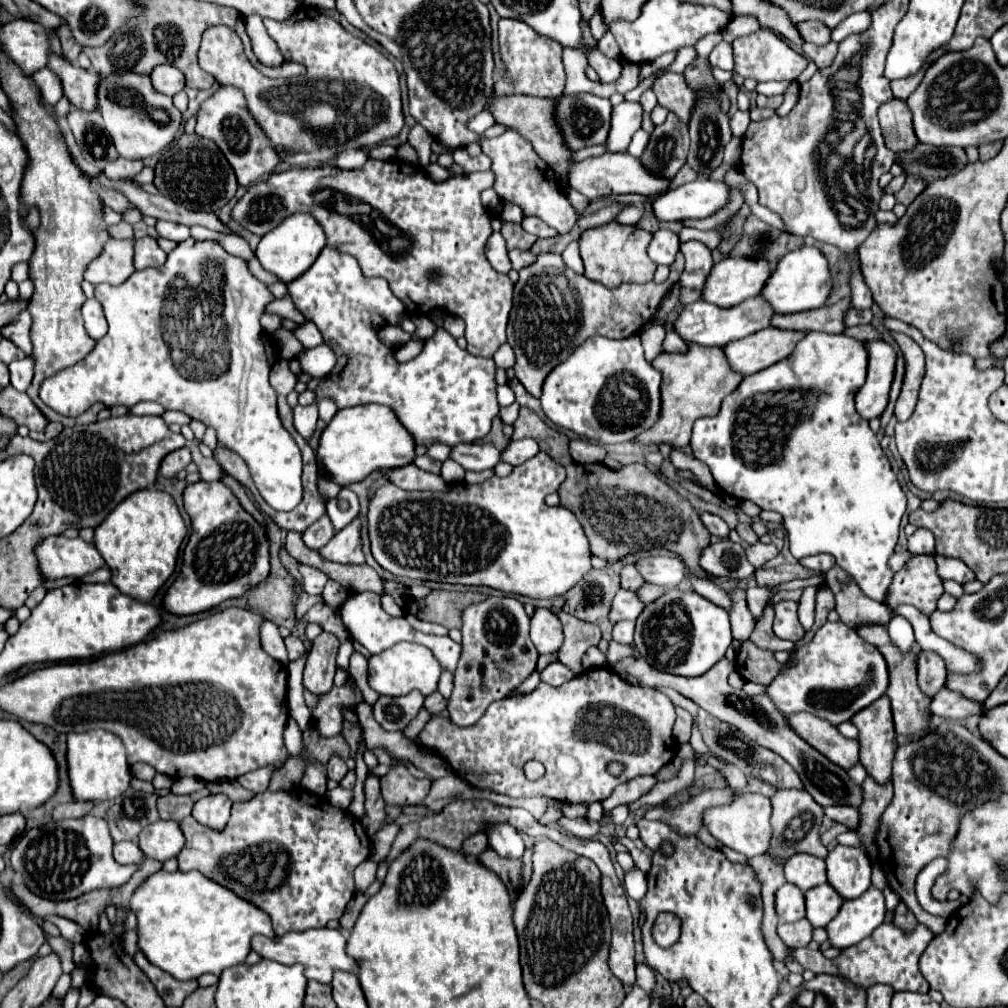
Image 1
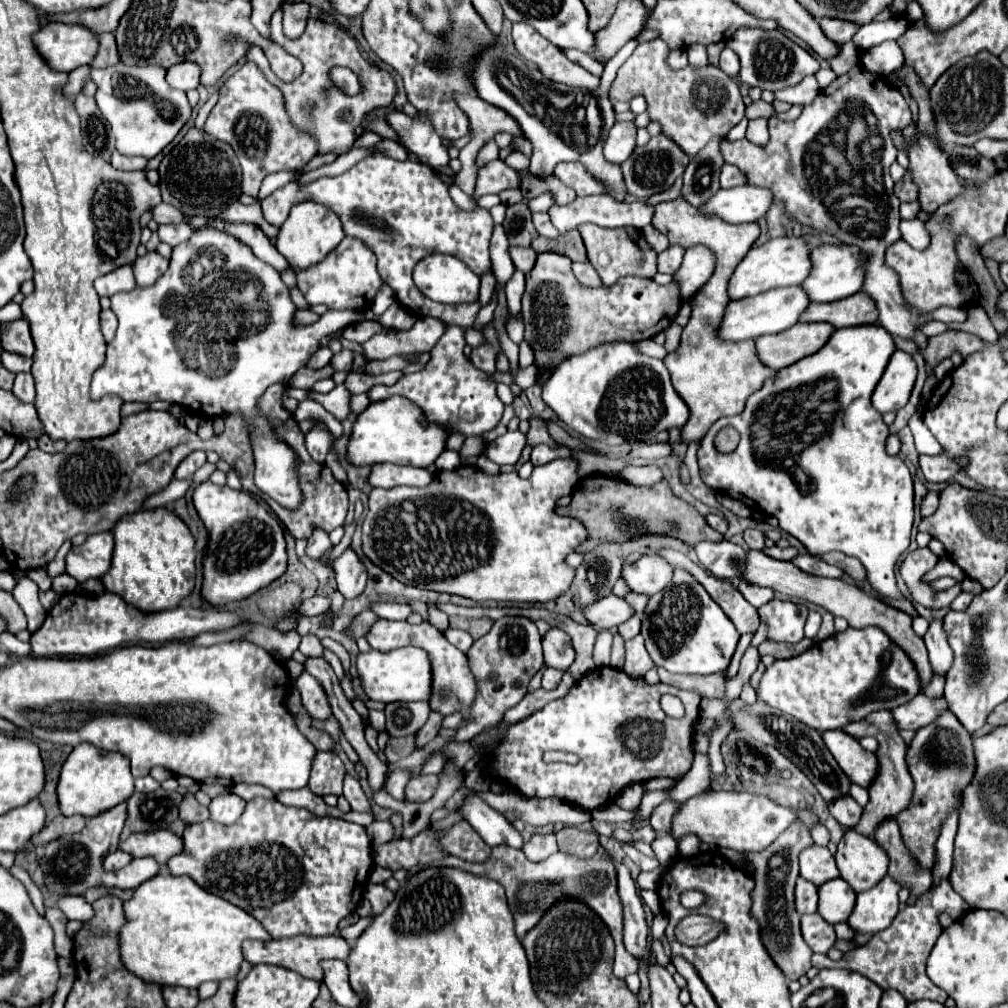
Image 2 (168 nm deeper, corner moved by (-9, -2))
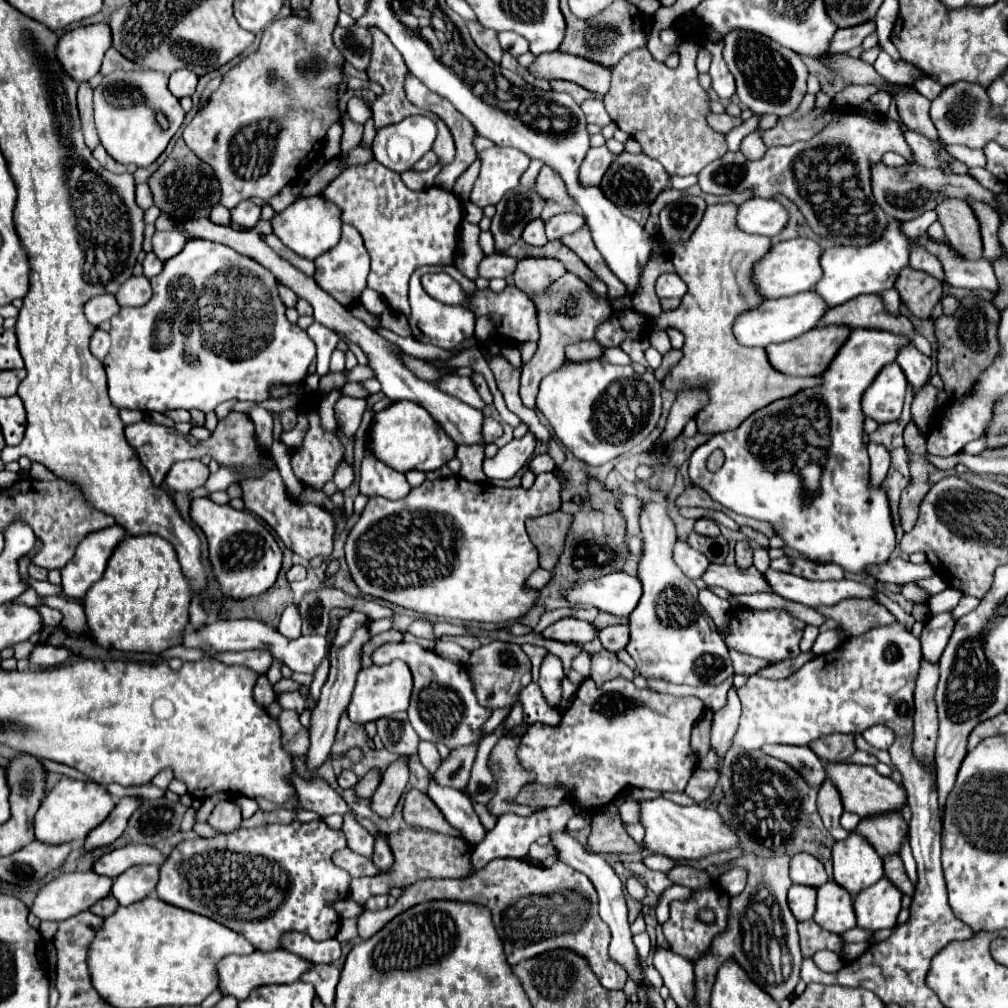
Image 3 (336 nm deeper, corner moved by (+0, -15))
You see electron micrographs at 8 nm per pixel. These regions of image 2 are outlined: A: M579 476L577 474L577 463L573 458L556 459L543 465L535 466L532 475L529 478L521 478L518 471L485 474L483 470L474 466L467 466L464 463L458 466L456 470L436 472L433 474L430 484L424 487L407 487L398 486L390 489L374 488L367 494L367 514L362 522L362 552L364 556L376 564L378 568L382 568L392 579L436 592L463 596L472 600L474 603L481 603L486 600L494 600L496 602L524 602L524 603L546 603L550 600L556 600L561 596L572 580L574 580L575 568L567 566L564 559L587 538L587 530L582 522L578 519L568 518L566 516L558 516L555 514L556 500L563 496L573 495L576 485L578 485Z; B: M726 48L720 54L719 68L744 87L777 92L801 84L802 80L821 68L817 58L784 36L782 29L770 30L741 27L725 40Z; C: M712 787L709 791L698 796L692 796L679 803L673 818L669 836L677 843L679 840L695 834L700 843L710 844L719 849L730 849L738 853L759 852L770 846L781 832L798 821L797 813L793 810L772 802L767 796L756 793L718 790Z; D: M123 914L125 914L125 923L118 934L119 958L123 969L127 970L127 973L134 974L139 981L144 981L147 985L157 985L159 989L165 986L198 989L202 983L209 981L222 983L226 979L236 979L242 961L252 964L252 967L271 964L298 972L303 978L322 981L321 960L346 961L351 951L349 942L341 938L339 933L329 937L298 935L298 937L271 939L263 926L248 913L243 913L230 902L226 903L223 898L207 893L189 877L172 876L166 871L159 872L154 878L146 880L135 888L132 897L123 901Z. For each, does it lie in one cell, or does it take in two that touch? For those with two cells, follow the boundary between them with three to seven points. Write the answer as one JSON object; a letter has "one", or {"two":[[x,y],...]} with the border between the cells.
{"A":"one","B":{"two":[[726,47],[733,51],[739,61],[739,70],[736,78]]},"C":"one","D":{"two":[[271,939],[247,938],[241,944],[243,960]]}}

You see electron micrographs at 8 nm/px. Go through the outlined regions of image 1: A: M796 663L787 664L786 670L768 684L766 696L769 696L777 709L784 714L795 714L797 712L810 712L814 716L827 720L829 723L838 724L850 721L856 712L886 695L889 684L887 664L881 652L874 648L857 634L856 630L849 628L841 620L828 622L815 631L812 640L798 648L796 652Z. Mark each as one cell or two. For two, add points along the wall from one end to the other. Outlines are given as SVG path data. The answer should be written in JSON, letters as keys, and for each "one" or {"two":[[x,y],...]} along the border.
{"A":"one"}

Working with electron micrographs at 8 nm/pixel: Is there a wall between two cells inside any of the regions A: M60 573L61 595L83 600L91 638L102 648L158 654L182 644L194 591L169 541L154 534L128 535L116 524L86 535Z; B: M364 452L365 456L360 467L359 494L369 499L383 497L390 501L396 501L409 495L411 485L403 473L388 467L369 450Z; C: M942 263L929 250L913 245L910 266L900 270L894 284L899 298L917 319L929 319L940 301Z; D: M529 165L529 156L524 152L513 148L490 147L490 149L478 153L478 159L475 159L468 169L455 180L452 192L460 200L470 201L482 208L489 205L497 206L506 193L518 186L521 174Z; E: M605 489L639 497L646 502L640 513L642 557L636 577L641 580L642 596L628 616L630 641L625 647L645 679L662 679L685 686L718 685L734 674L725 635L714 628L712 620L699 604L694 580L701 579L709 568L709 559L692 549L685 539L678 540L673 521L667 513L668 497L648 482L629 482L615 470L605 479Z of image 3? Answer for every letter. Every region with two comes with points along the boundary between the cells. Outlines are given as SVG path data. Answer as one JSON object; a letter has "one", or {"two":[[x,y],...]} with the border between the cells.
{"A":{"two":[[127,533],[114,547],[108,557],[102,576],[85,593],[83,599]]},"B":"one","C":{"two":[[910,266],[929,272],[940,280]]},"D":{"two":[[478,158],[480,168],[470,190],[469,200]]},"E":{"two":[[677,539],[673,545],[672,559],[676,566],[693,580]]}}

